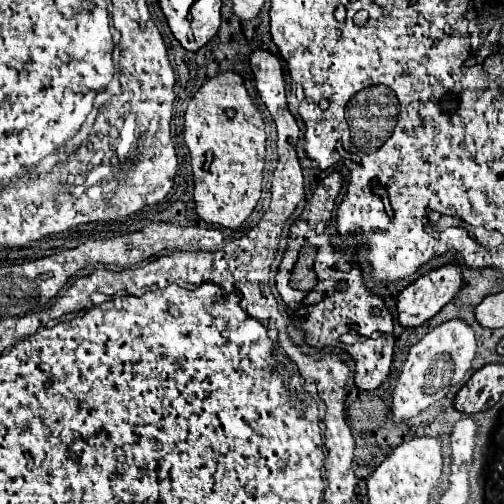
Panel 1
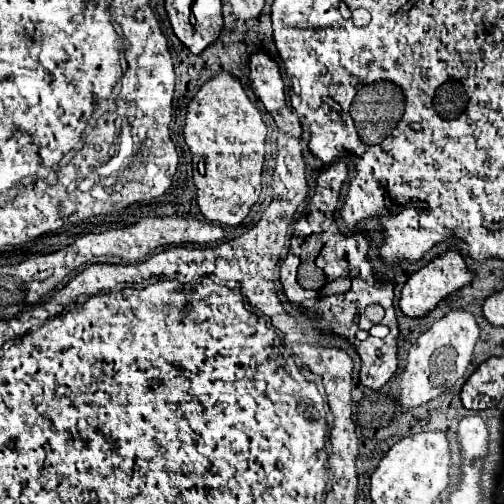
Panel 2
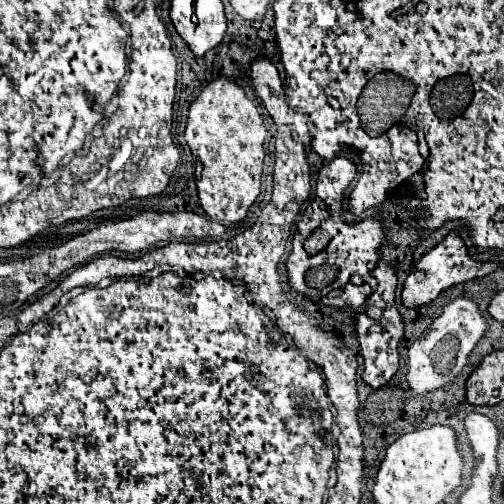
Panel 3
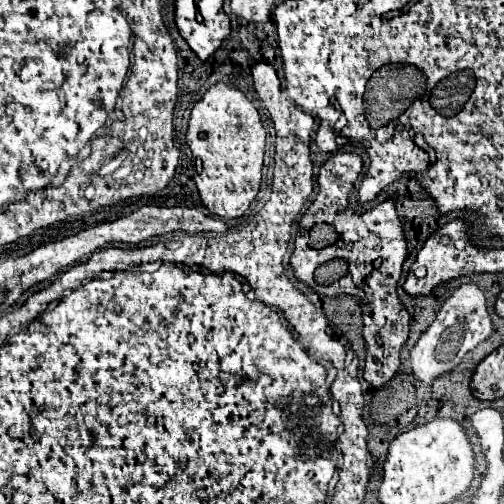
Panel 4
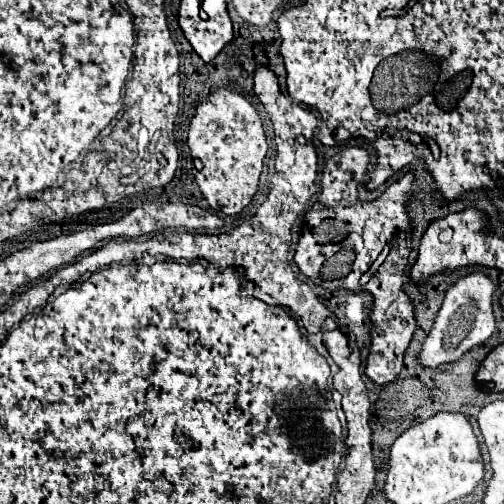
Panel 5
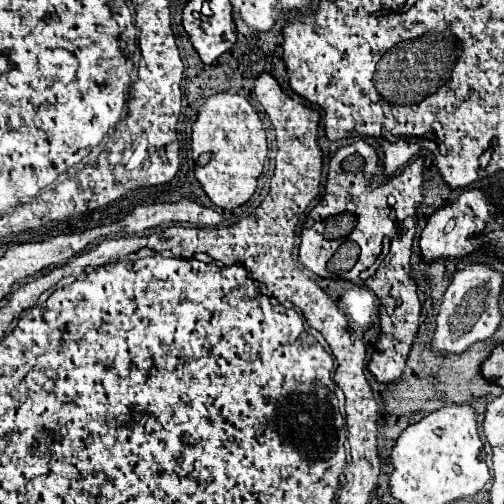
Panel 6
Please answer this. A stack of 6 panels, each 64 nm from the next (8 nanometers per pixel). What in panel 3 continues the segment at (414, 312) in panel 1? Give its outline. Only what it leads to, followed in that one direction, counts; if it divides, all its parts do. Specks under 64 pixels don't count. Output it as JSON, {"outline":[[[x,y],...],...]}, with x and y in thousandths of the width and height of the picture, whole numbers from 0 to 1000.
{"outline":[[[893,464],[885,476],[877,476],[877,484],[869,484],[853,500],[845,500],[837,508],[837,516],[825,524],[821,540],[837,540],[841,552],[829,556],[821,548],[821,540],[806,552],[802,575],[798,575],[798,603],[806,611],[837,611],[841,603],[853,603],[857,595],[865,595],[869,583],[889,575],[893,567],[921,563],[940,552],[956,552],[980,536],[984,536],[984,520],[944,520],[940,512],[929,508],[929,492],[921,488],[921,480],[905,464]]]}

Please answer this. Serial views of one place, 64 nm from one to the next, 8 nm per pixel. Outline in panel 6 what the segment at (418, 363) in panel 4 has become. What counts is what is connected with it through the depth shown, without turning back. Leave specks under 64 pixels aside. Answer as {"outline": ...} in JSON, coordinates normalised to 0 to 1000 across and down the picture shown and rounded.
{"outline":[[[933,524],[921,536],[905,540],[897,563],[881,579],[881,595],[865,631],[865,655],[857,671],[857,698],[865,706],[917,702],[929,687],[972,671],[992,643],[988,583],[996,571],[996,544],[972,536],[960,524]]]}

